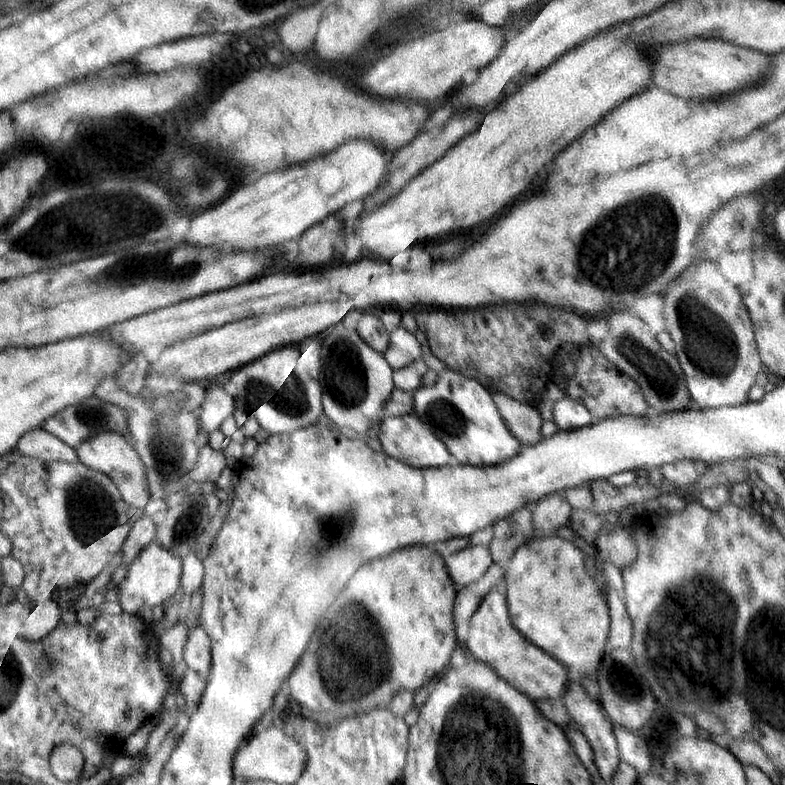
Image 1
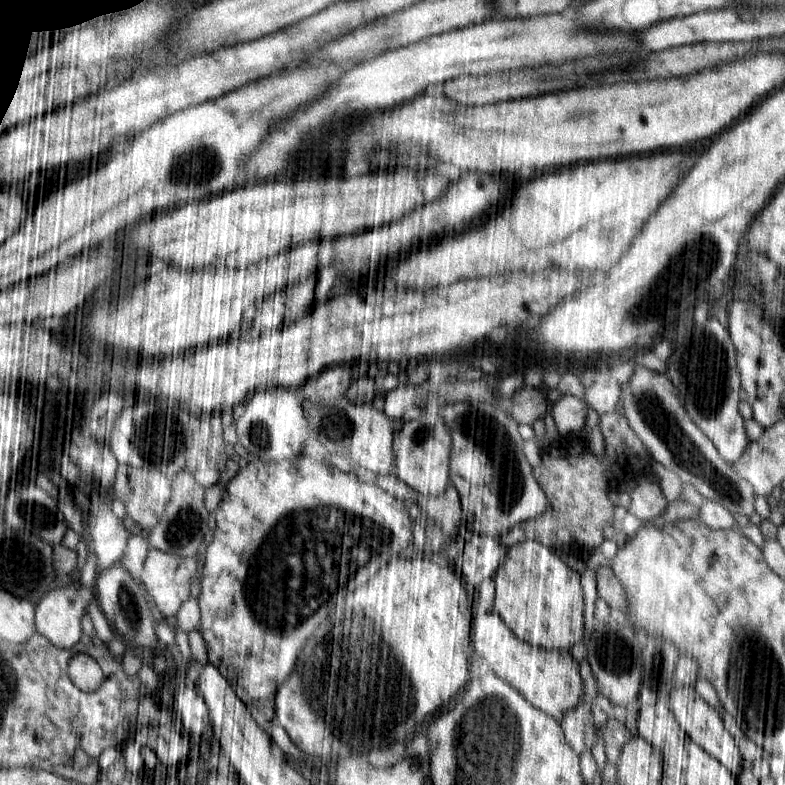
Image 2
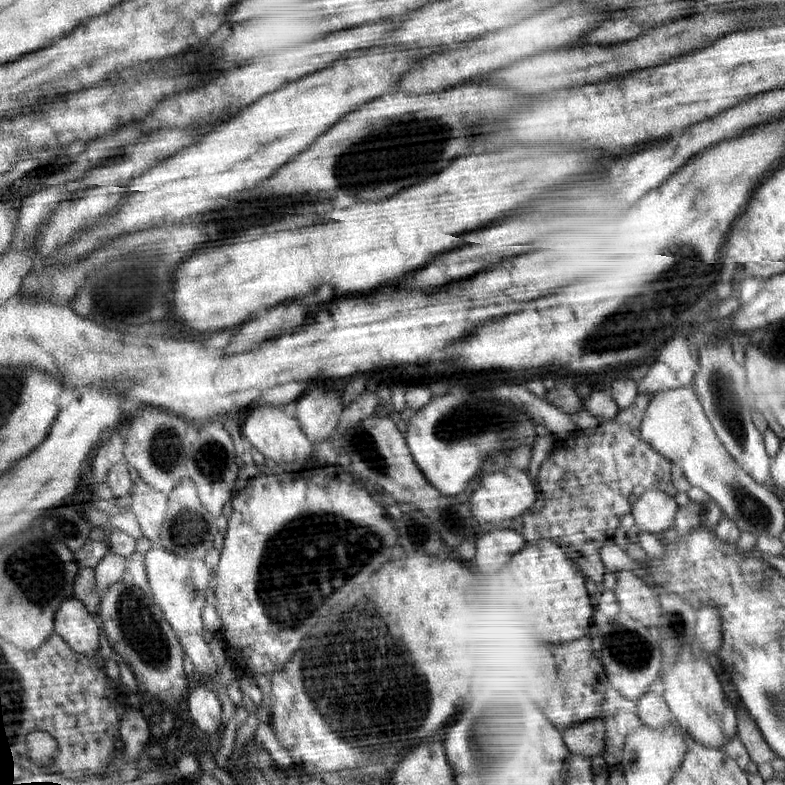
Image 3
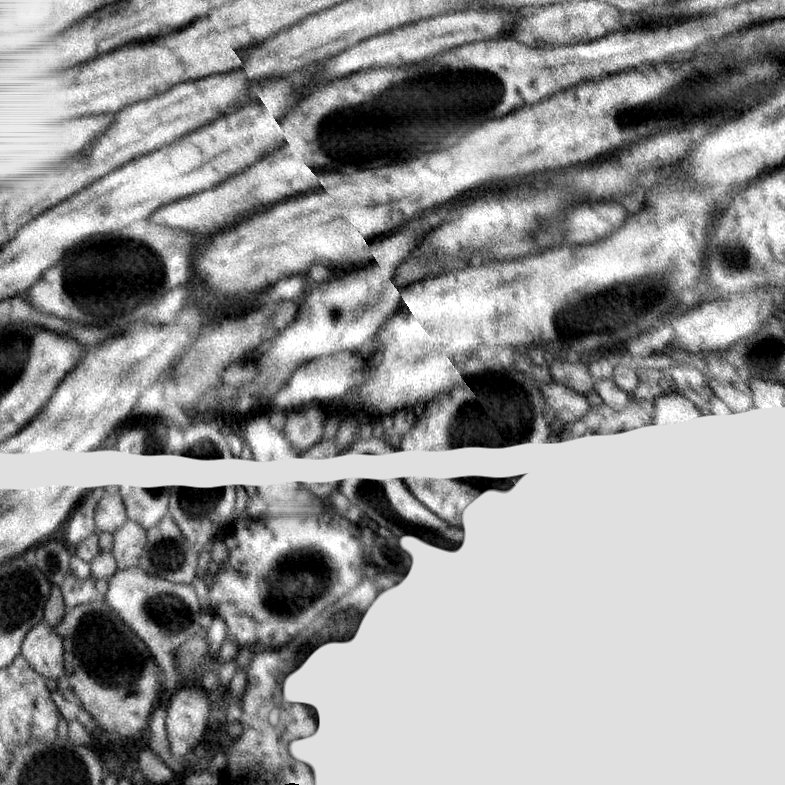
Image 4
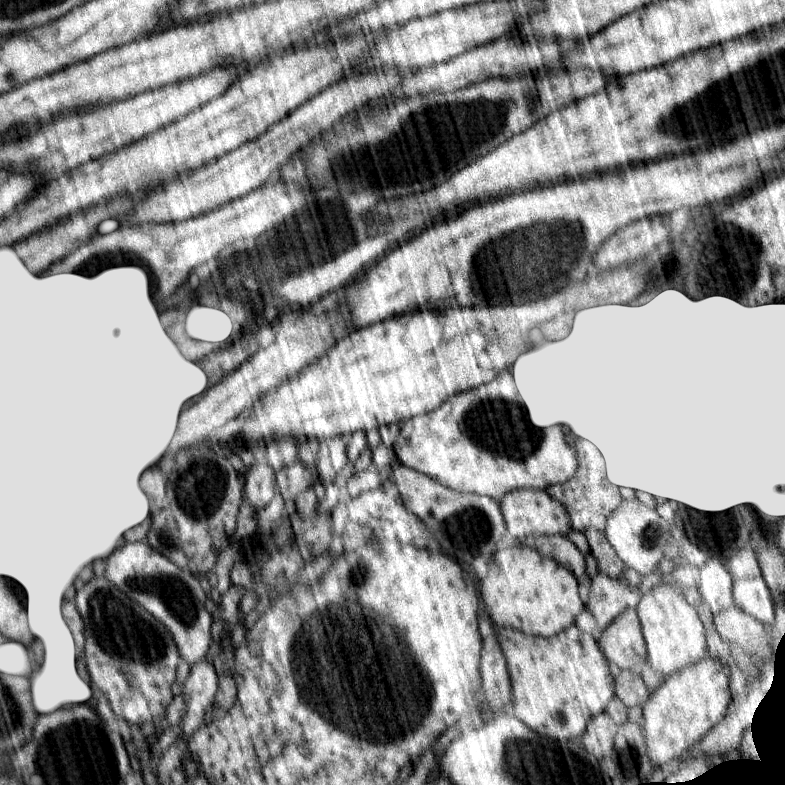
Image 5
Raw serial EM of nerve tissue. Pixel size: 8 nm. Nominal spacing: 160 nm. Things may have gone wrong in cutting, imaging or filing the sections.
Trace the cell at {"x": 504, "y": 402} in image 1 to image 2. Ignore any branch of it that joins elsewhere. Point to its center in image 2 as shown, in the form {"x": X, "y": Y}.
{"x": 528, "y": 406}

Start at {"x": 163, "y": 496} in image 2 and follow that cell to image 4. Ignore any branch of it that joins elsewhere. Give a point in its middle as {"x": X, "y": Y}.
{"x": 129, "y": 543}

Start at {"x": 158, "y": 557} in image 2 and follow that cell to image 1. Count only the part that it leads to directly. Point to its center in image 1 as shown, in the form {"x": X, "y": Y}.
{"x": 153, "y": 579}

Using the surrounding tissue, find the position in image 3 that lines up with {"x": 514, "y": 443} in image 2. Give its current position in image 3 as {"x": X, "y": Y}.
{"x": 524, "y": 444}

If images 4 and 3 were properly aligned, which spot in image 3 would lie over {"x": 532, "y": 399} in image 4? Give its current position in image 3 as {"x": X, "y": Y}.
{"x": 540, "y": 416}

